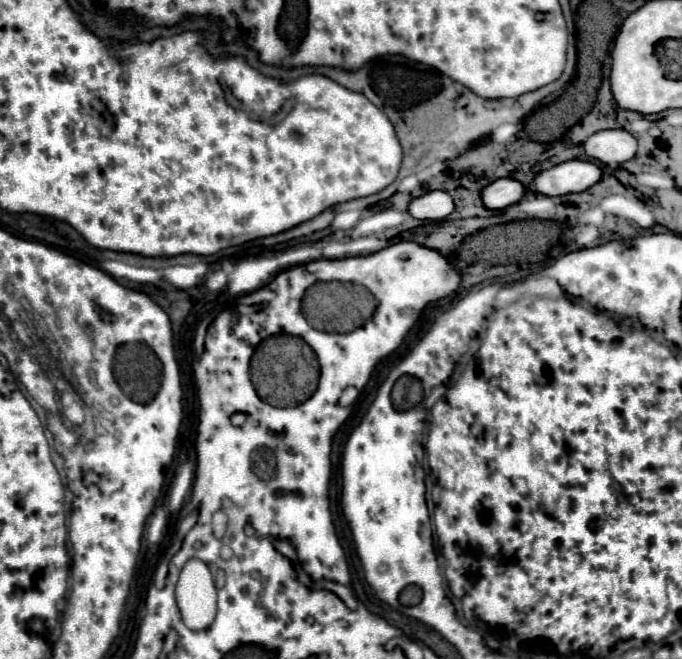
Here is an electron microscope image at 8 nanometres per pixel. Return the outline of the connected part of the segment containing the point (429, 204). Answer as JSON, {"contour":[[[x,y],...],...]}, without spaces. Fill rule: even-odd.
{"contour":[[[430,191],[430,193],[414,199],[410,203],[408,211],[416,219],[442,221],[454,211],[454,201],[446,191]]]}

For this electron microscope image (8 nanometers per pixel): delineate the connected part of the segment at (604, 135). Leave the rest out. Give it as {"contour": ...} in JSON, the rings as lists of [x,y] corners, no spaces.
{"contour":[[[626,129],[598,131],[586,139],[584,151],[588,157],[598,159],[606,165],[630,161],[636,155],[638,141]]]}

